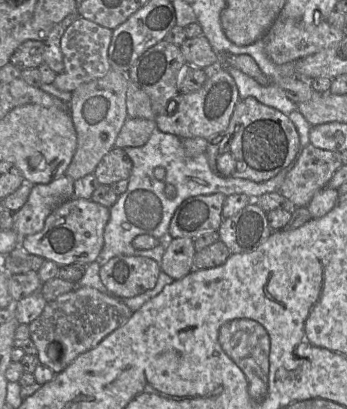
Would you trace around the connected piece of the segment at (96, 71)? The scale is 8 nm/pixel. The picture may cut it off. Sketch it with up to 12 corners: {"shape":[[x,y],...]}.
{"shape":[[81,16],[60,41],[53,85],[73,92],[110,70],[112,30]]}

